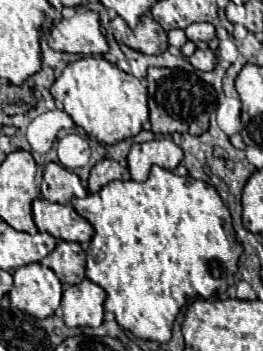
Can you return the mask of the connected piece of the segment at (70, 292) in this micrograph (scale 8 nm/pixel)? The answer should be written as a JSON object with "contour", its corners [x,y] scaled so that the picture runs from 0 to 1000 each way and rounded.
{"contour":[[[342,798],[259,815],[236,838],[236,895],[251,929],[380,929],[395,900],[395,855],[403,832]]]}

